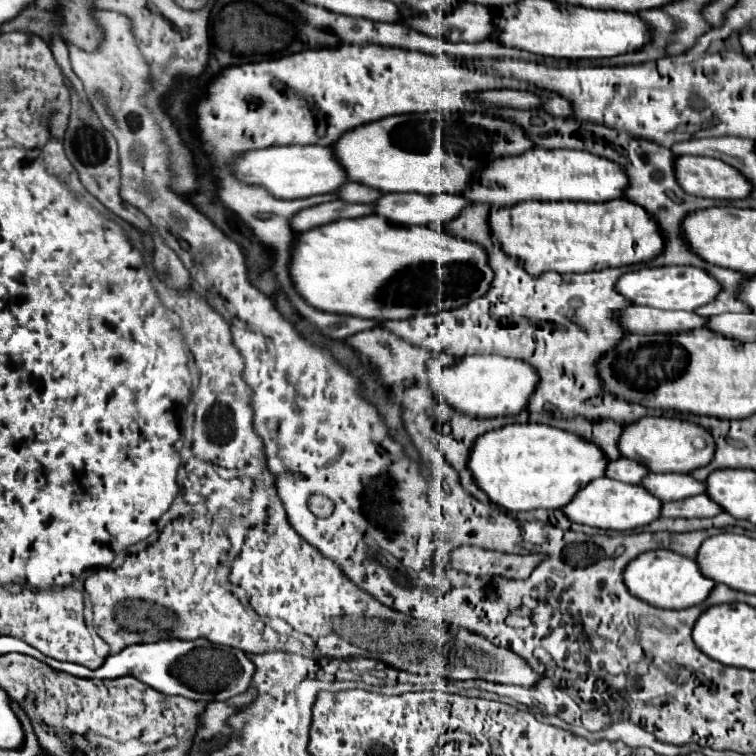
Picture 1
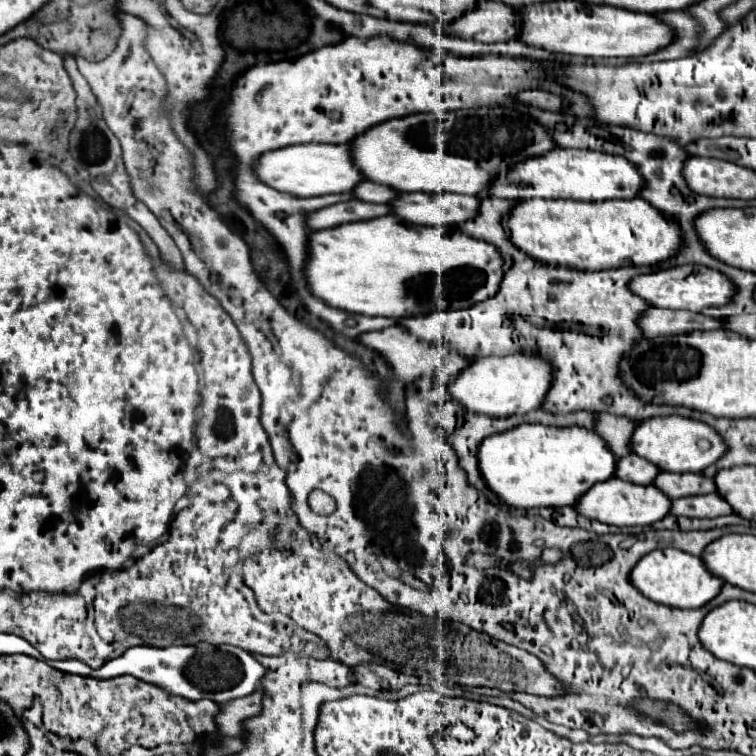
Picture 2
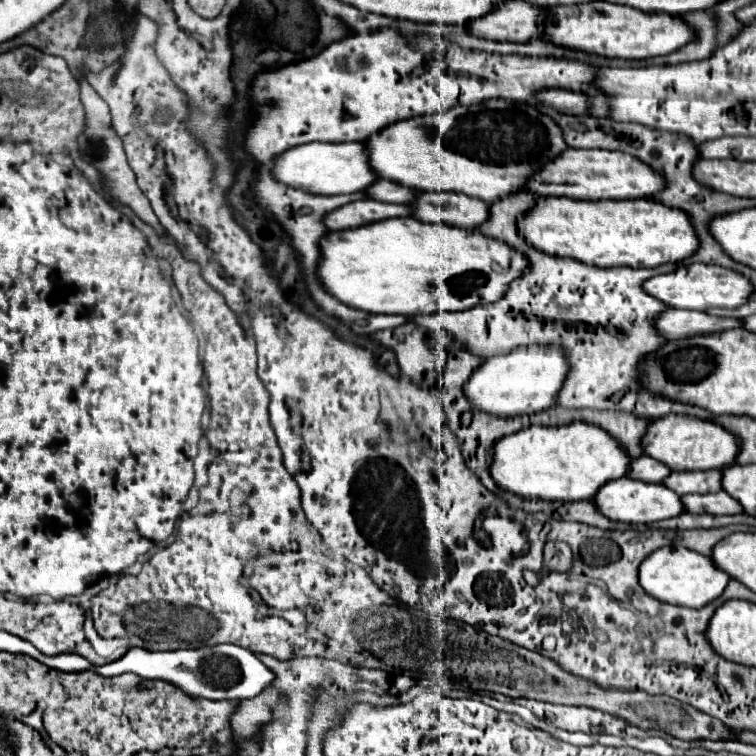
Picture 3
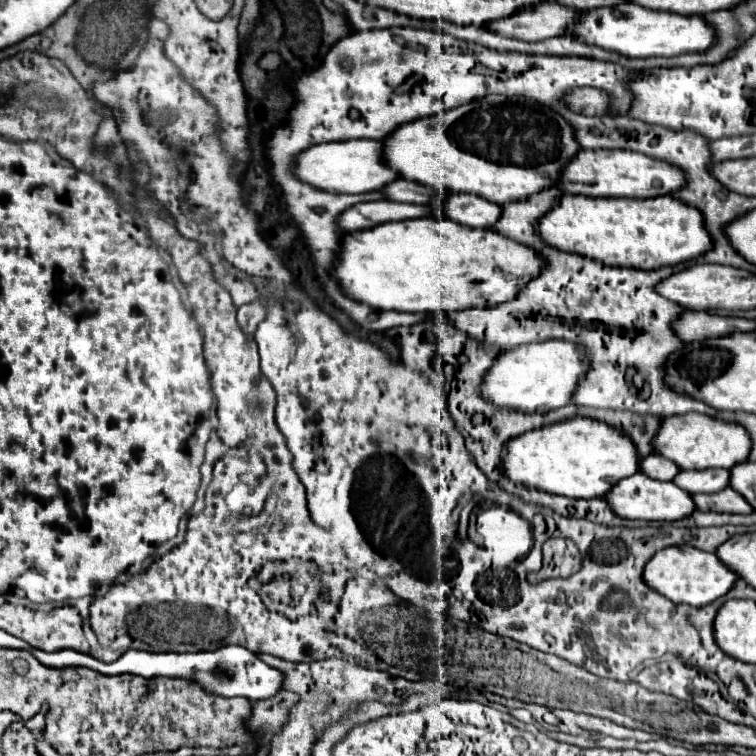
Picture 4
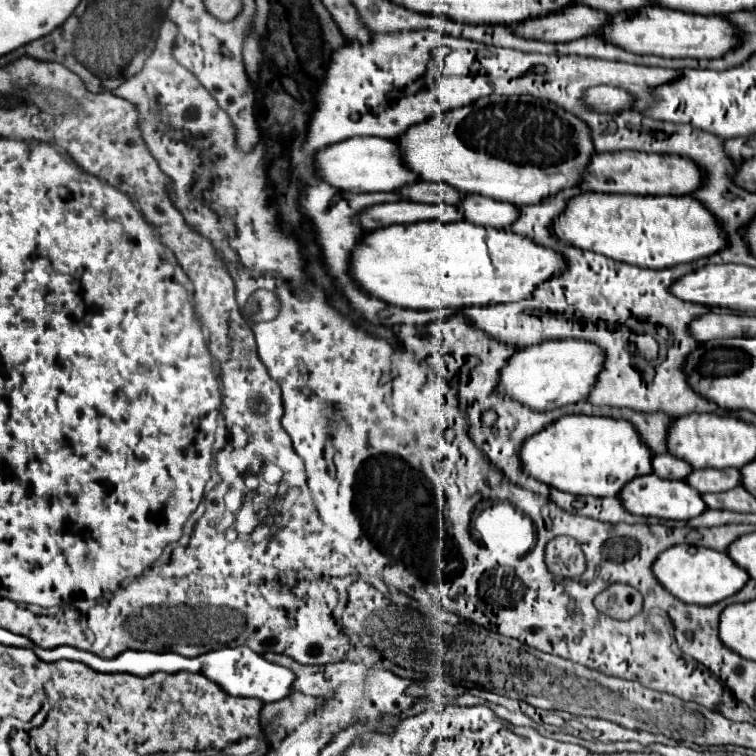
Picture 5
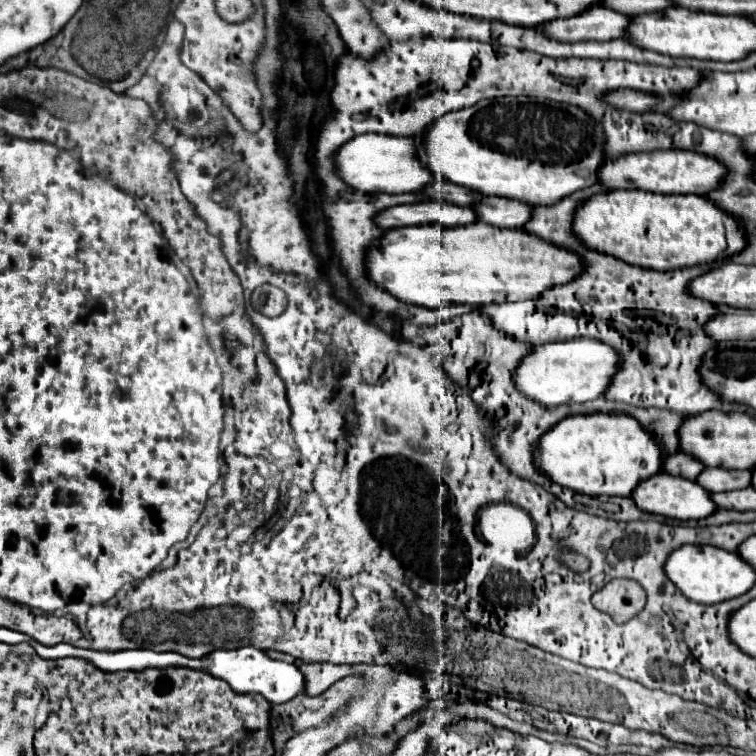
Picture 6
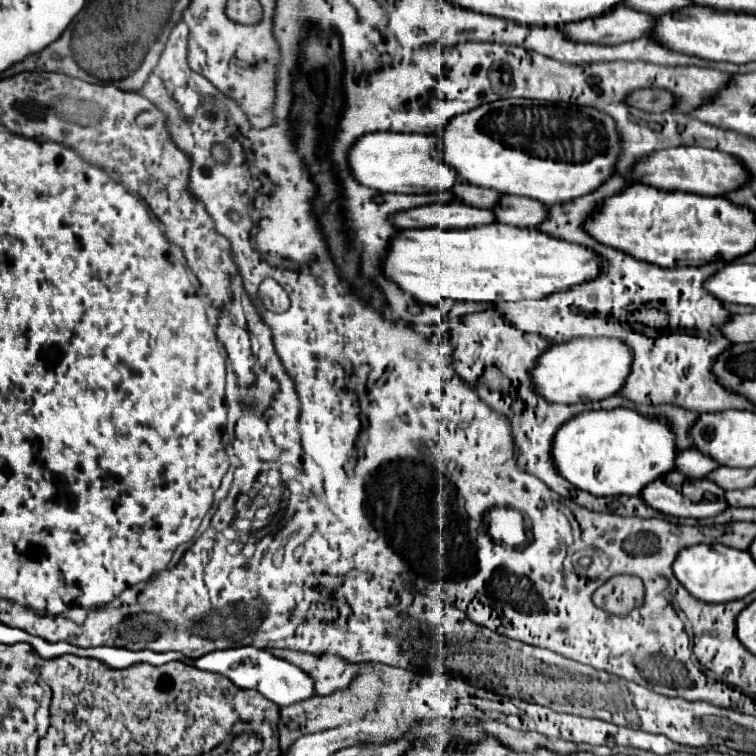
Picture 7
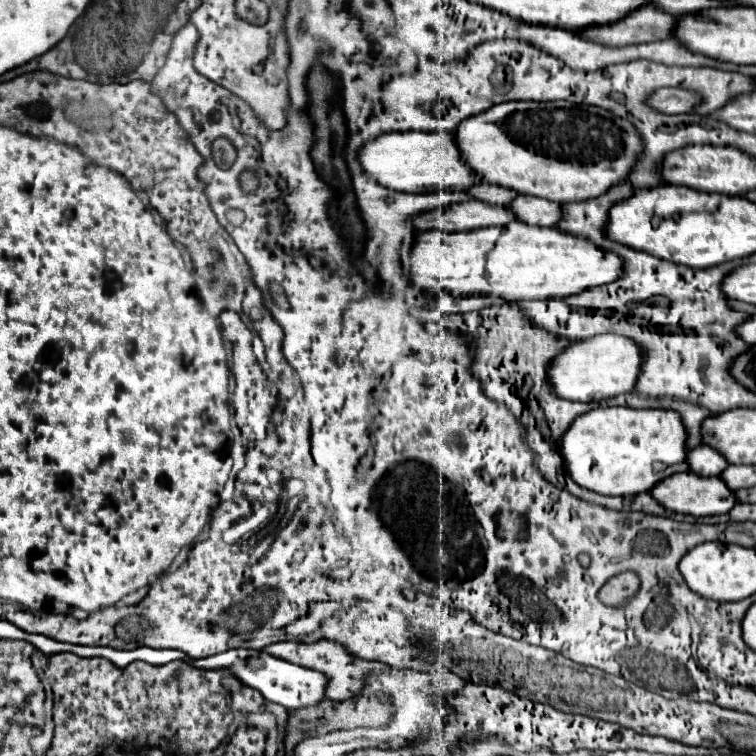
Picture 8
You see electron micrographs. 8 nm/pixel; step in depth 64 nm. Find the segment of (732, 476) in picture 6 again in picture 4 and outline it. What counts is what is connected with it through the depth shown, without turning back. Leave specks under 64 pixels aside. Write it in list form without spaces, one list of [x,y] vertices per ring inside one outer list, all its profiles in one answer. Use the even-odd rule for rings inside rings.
[[[682,470],[680,474],[676,474],[674,482],[678,484],[678,488],[690,492],[690,494],[714,494],[718,490],[724,490],[728,486],[728,470]]]

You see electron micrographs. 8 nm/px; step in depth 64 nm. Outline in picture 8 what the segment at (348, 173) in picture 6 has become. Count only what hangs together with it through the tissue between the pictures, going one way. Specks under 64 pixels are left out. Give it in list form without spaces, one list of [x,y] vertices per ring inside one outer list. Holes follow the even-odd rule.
[[[388,132],[364,142],[358,150],[362,172],[376,184],[398,192],[466,190],[478,182],[462,162],[450,132]]]

